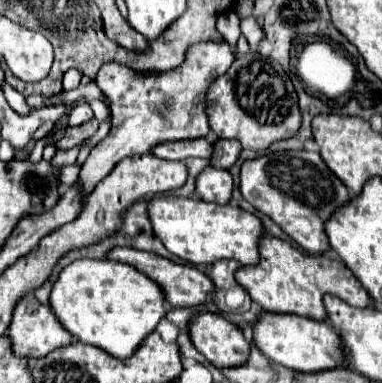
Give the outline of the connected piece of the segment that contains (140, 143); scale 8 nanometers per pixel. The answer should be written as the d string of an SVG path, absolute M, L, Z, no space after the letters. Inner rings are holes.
M208 41L192 45L192 49L188 49L188 61L184 61L180 69L166 71L156 77L140 77L138 71L124 65L102 65L95 82L112 99L112 127L106 139L92 149L90 157L82 165L78 181L84 187L84 195L88 195L96 183L104 179L124 157L150 153L152 147L164 141L206 137L210 133L206 93L210 83L230 69L232 61L234 53L226 41L224 45Z

